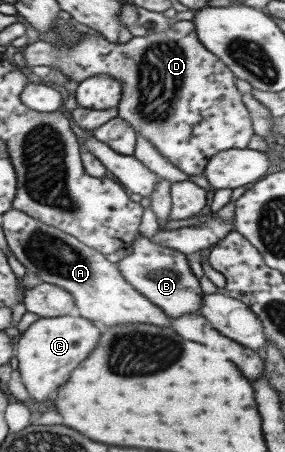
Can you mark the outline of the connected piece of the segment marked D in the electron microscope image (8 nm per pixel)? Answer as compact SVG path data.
M190 20L176 21L160 33L132 36L126 43L110 43L103 36L82 33L73 43L54 47L46 40L38 40L26 44L20 51L27 67L47 65L77 82L95 75L110 76L119 81L121 96L115 107L117 116L128 122L135 135L145 137L160 155L186 176L202 175L204 166L215 153L246 148L252 137L251 119L242 103L241 93L234 86L234 74L211 51L204 49Z

